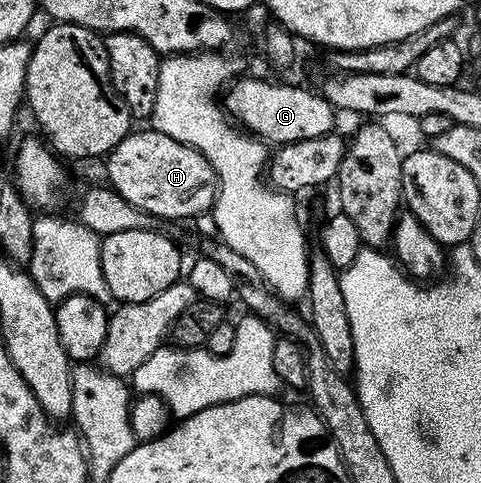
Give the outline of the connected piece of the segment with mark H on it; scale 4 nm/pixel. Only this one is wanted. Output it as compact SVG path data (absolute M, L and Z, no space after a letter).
M155 128L133 129L107 155L107 185L134 208L161 220L188 218L208 214L216 200L216 173L202 152L174 140Z

